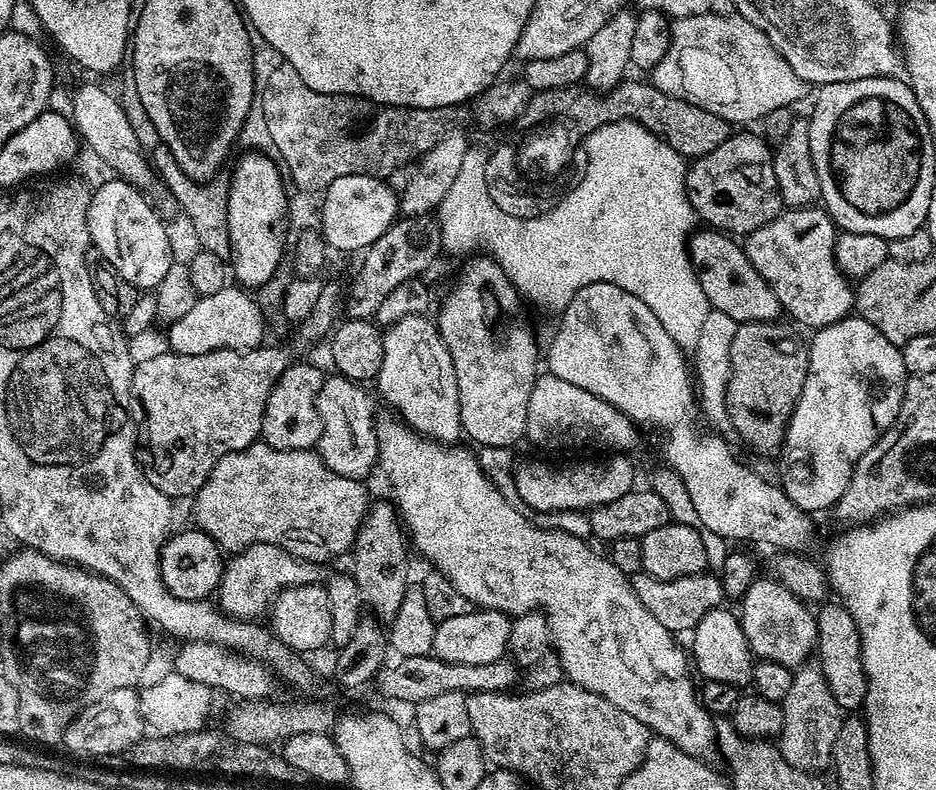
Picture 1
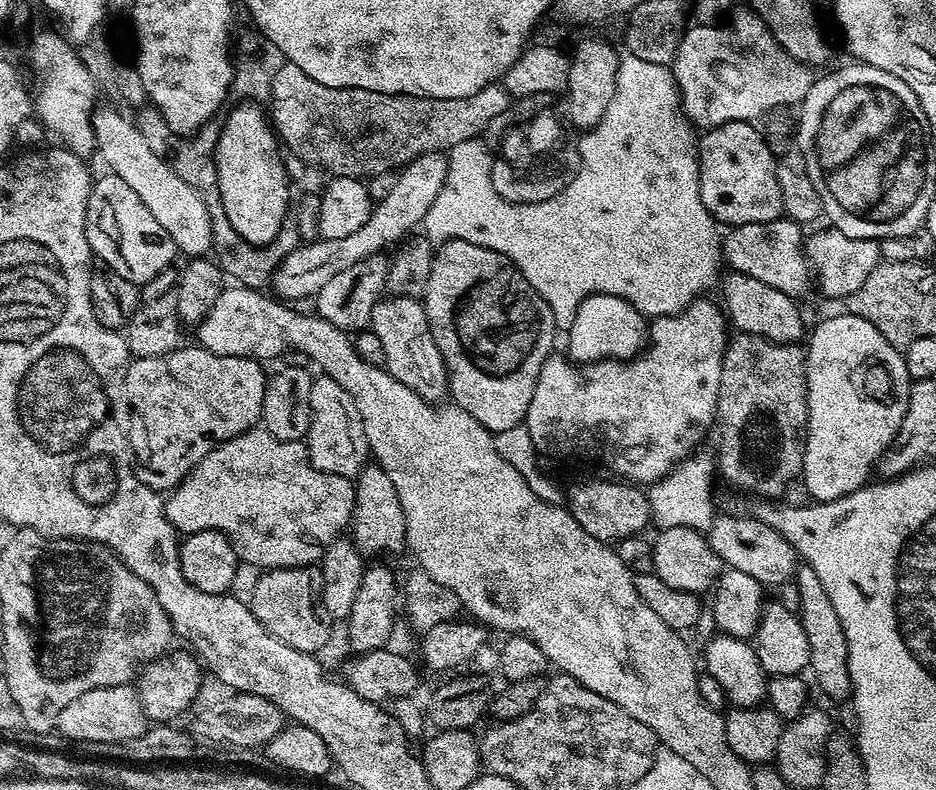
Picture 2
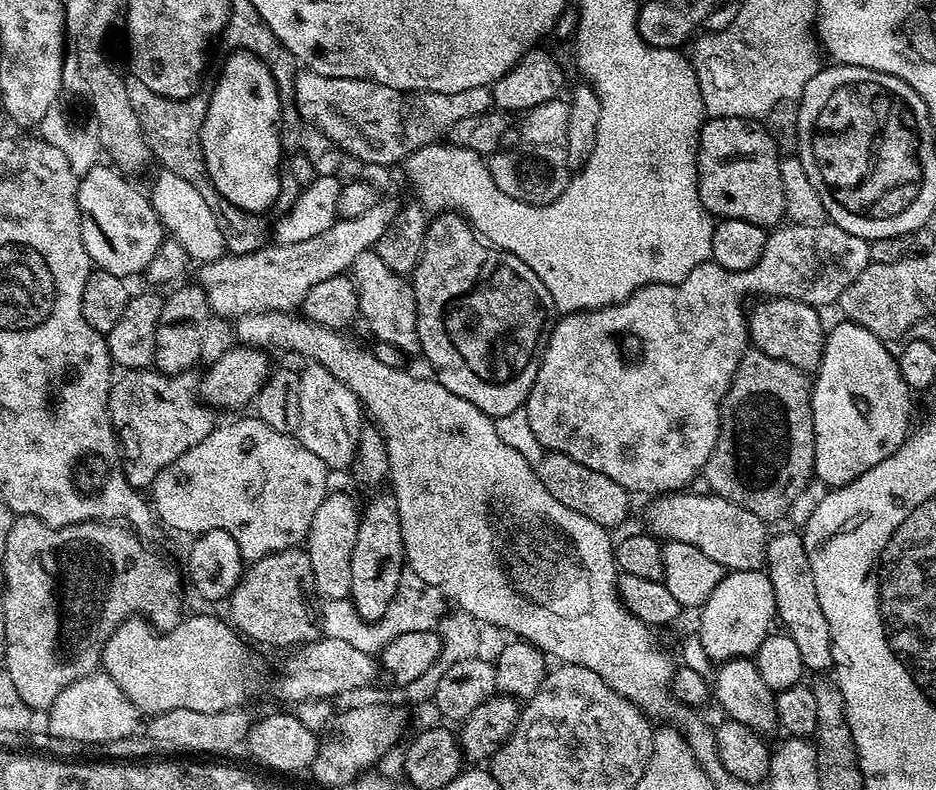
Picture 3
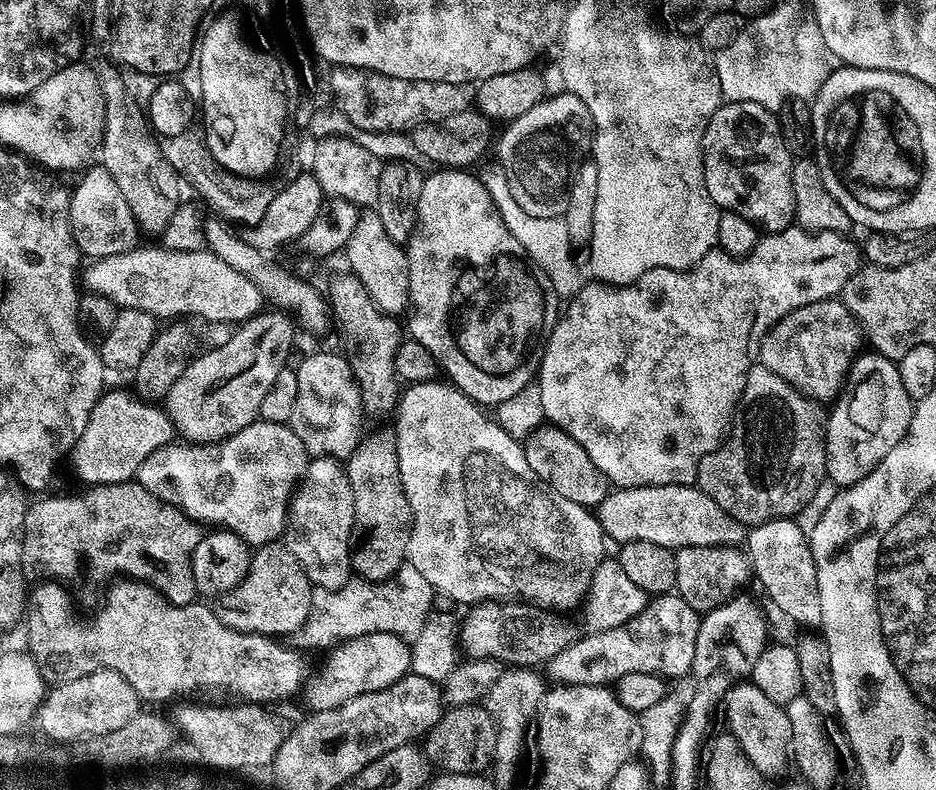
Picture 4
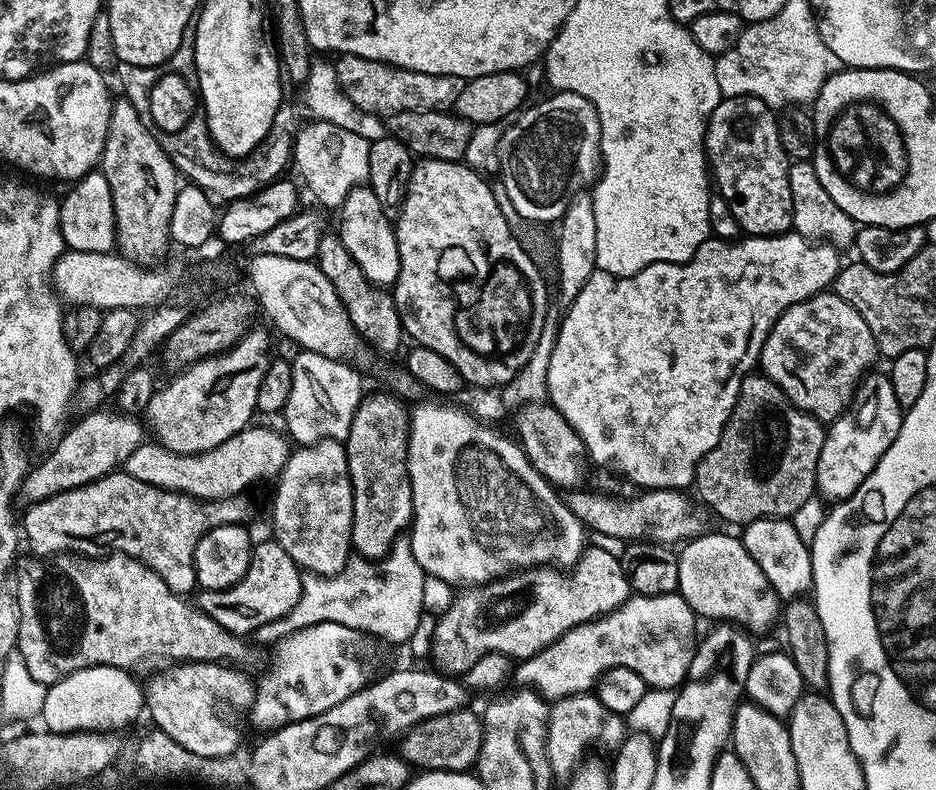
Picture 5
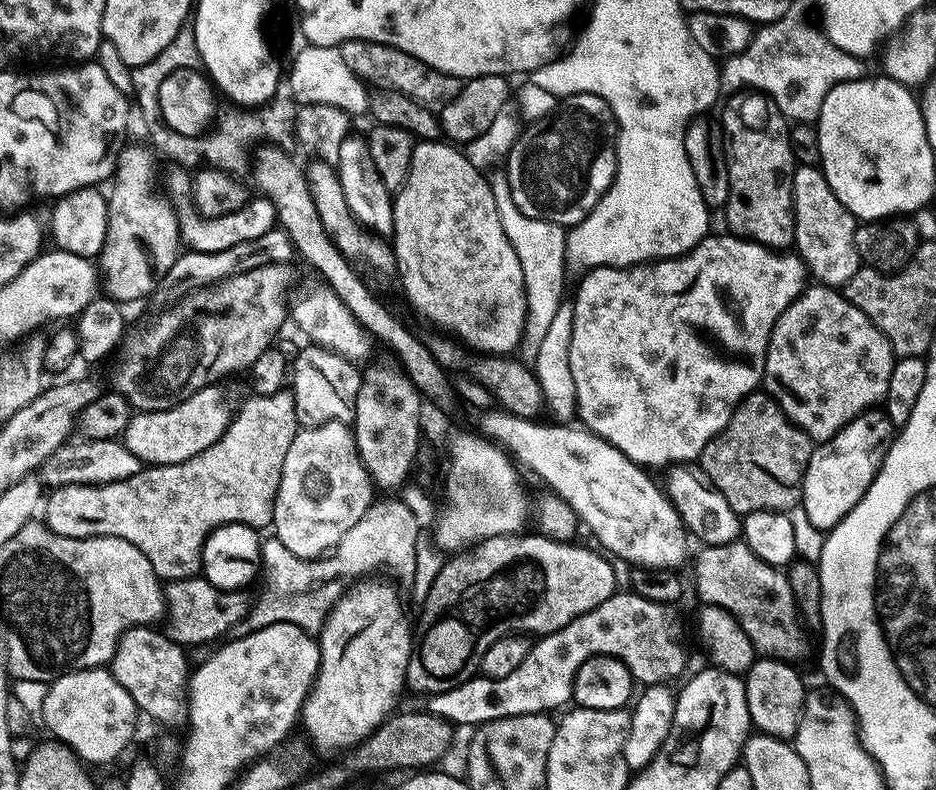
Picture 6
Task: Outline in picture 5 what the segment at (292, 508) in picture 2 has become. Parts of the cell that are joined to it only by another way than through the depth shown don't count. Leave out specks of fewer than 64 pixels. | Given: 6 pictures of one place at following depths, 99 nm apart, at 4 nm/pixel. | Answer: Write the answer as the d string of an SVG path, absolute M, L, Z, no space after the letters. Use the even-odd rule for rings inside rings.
M244 427L216 448L192 455L174 453L157 442L145 442L124 460L122 468L138 478L138 482L166 488L169 492L185 492L199 500L224 500L227 496L239 496L247 493L247 488L259 480L271 481L279 477L290 455L289 441L283 435L280 437L272 428L254 427Z

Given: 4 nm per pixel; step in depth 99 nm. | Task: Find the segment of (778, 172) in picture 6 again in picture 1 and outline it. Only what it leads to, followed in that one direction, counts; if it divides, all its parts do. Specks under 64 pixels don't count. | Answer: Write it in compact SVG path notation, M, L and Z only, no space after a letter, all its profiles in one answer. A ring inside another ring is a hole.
M748 130L737 131L718 150L710 150L710 154L697 156L688 164L686 174L686 194L690 206L694 206L697 217L705 225L711 226L725 234L747 234L758 230L758 226L766 226L782 211L782 201L778 190L778 178L774 178L772 165L773 149L766 143L763 135Z

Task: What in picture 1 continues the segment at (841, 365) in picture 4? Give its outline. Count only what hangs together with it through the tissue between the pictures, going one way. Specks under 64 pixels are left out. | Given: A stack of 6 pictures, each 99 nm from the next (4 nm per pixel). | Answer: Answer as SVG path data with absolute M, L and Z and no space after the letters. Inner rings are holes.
M711 226L693 231L688 241L688 253L697 276L700 277L702 291L706 293L709 305L722 314L730 314L737 324L749 324L751 320L779 321L782 309L774 290L754 270L750 258L746 258L743 247L736 244L731 235Z

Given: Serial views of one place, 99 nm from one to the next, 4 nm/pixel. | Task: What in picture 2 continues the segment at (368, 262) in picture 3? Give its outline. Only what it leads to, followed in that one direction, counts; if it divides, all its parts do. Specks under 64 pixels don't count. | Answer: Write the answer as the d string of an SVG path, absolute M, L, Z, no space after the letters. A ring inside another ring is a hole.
M385 295L373 306L370 330L381 342L383 367L398 378L402 386L410 386L414 394L433 402L443 401L449 395L448 371L442 362L442 354L438 354L438 346L434 346L434 334L430 334L424 305L420 300Z

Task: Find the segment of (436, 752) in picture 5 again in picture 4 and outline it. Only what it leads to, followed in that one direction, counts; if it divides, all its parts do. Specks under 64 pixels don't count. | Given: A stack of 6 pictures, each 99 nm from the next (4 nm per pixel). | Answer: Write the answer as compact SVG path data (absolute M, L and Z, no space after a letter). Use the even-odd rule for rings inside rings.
M483 703L449 707L433 728L428 729L422 747L437 769L444 774L484 774L496 756L496 723Z

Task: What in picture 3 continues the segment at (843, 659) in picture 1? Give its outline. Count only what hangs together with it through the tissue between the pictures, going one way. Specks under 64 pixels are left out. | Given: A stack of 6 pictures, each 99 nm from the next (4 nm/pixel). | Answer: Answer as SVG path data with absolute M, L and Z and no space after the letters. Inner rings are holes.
M780 532L768 542L768 558L766 571L774 586L776 614L779 623L784 623L783 631L794 638L798 650L802 653L805 669L812 674L824 674L833 667L832 639L830 638L830 622L826 622L826 614L822 614L822 606L818 606L818 590L814 590L814 574L810 570L810 558L806 558L806 546L799 535L792 532Z

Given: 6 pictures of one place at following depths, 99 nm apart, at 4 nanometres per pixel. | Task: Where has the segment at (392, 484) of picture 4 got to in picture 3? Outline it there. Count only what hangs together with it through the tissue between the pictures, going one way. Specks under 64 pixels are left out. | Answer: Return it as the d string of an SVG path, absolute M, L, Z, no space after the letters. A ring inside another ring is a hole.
M387 495L376 496L368 505L363 505L358 542L354 554L350 554L350 599L362 619L369 622L380 620L386 614L406 571L398 502L395 495Z

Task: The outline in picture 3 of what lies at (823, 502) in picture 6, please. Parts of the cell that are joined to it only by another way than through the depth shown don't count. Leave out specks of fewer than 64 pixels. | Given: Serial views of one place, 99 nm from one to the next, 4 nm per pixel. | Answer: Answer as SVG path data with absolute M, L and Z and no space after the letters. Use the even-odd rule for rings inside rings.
M839 322L840 324L831 325L830 331L824 338L824 353L820 359L820 367L814 373L814 379L811 381L812 386L812 417L814 418L814 476L817 481L828 484L829 489L840 488L843 484L854 482L862 474L866 474L866 470L870 470L874 466L878 466L886 458L893 456L904 441L910 435L910 427L908 428L908 419L912 416L912 396L913 389L906 386L906 382L900 373L900 365L897 357L886 350L886 346L882 346L882 342L878 342L878 338L874 338L874 334L870 334L870 330L866 330L862 326L851 322Z

